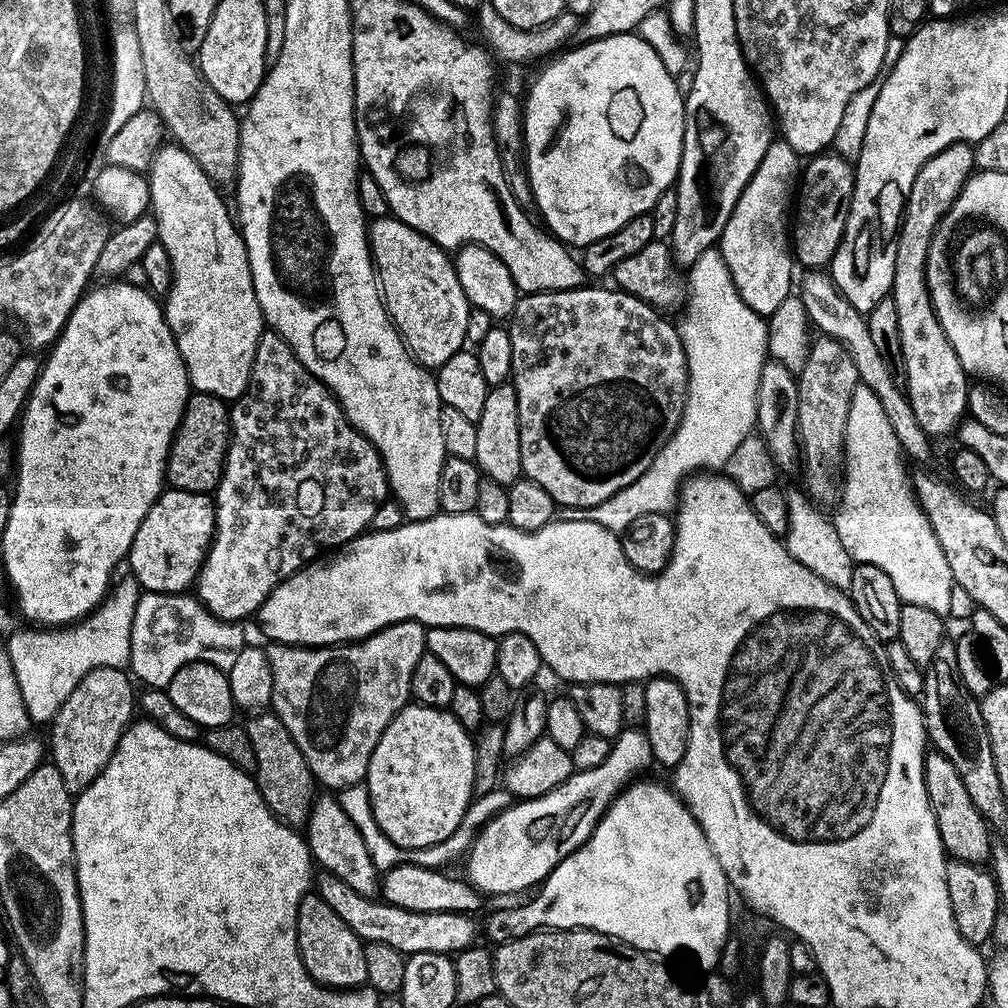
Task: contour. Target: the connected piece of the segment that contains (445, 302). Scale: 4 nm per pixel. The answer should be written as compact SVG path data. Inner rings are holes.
M391 214L373 219L371 221L368 229L368 243L372 250L372 259L374 261L376 275L378 277L380 295L384 298L384 308L388 311L388 316L392 319L392 324L398 331L400 331L400 337L404 339L405 346L407 346L409 352L411 352L413 358L416 359L419 364L423 364L424 367L429 370L441 368L446 362L446 358L454 358L454 354L461 351L461 349L465 347L466 322L468 321L468 313L470 311L468 299L462 290L462 282L458 282L458 274L456 273L456 265L453 257L449 255L445 249L437 246L433 240L426 238L418 230L414 230L410 226L406 226L406 222L396 219L396 217Z

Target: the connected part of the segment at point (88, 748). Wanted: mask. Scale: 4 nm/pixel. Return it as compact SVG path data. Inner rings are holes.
M92 668L82 682L74 686L74 694L62 702L56 716L50 722L50 760L62 774L66 790L78 794L98 778L98 774L110 762L124 729L133 723L134 680L122 668Z

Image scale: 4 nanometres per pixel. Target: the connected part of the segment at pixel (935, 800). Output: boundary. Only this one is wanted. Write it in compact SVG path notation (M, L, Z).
M928 750L924 753L924 785L928 805L936 815L936 825L940 841L945 853L953 860L961 860L967 864L984 866L989 863L992 855L993 837L988 837L990 825L983 814L974 806L958 770L954 770L950 758L946 758L938 751Z

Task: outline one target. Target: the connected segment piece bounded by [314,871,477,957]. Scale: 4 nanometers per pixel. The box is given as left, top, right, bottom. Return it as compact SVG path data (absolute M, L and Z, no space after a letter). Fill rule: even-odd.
M321 871L315 877L314 892L322 898L322 902L326 902L326 906L334 910L334 914L338 914L338 918L342 918L342 922L350 926L350 930L354 930L354 934L360 936L361 940L370 944L394 946L394 950L404 953L405 957L414 954L455 954L477 943L476 924L472 921L475 919L463 912L415 912L402 909L397 905L385 903L383 899L358 894L353 888L346 886L342 878L334 878L334 874L326 871Z

